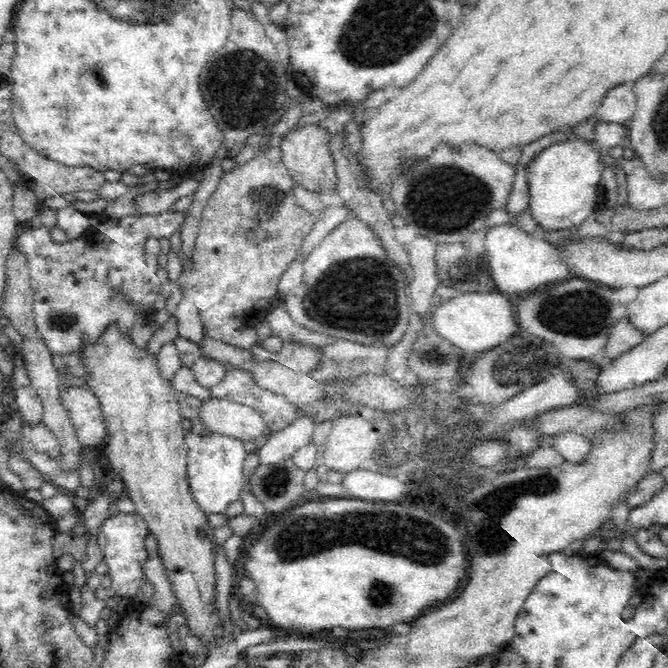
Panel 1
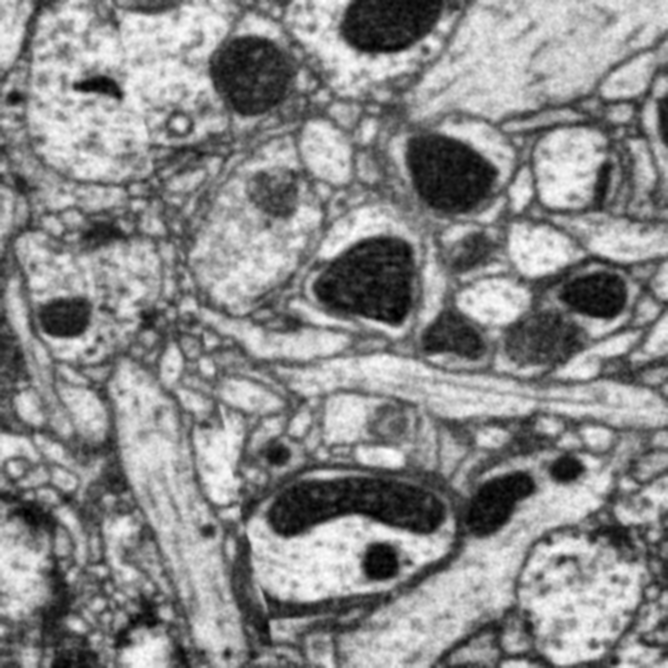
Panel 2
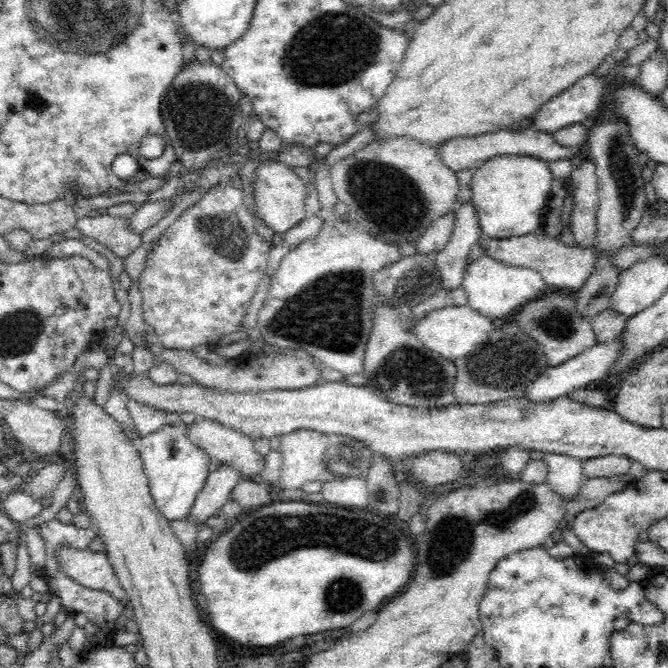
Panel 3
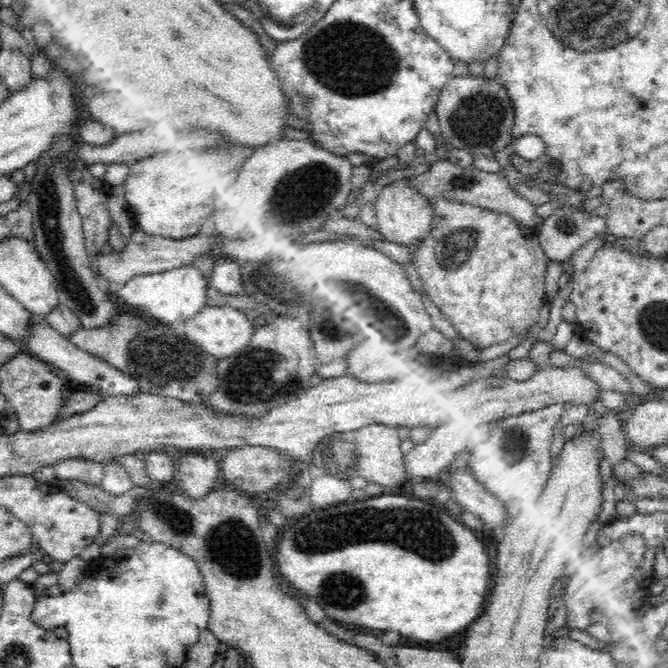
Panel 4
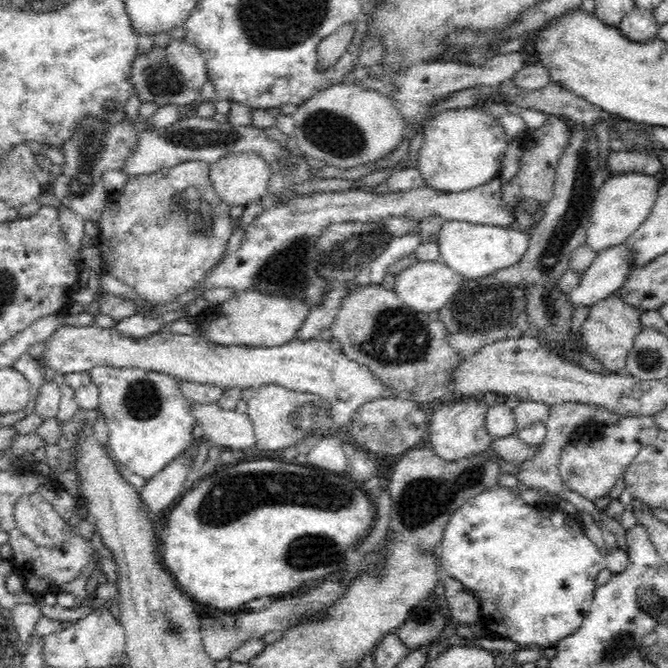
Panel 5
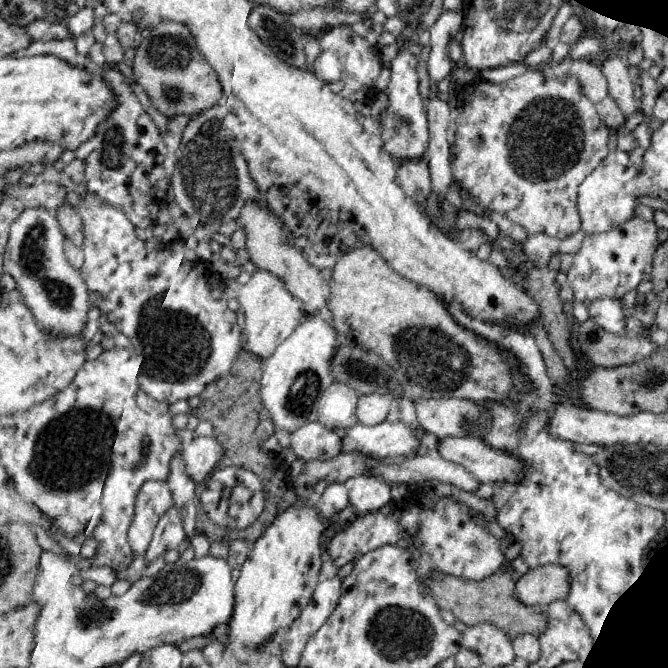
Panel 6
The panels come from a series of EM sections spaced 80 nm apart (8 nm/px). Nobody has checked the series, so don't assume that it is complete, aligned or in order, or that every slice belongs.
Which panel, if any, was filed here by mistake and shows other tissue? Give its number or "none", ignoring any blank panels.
6

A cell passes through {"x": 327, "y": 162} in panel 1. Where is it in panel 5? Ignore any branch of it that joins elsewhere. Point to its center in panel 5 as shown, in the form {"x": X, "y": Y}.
{"x": 239, "y": 178}

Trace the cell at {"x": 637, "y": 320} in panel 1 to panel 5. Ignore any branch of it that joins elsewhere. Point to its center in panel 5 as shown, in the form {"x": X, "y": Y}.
{"x": 623, "y": 203}

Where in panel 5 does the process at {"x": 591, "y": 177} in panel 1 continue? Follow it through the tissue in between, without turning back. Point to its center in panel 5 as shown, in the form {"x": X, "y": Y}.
{"x": 464, "y": 148}

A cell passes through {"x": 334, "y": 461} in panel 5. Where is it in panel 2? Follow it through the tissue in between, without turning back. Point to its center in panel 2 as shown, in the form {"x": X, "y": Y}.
{"x": 366, "y": 455}

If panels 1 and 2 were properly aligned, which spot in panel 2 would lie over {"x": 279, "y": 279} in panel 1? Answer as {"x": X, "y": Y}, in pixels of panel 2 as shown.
{"x": 293, "y": 263}

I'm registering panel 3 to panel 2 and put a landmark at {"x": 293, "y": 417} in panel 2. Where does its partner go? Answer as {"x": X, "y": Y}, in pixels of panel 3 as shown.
{"x": 253, "y": 455}

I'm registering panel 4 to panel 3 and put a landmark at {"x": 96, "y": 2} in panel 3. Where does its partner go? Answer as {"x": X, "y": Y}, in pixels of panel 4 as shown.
{"x": 580, "y": 2}

